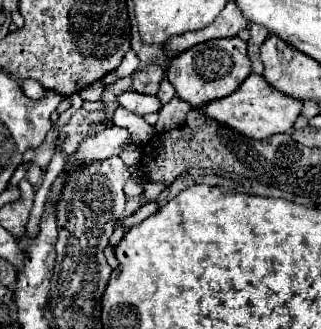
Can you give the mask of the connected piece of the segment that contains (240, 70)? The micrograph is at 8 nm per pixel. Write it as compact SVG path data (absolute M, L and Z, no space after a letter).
M240 37L230 39L212 39L208 43L200 43L178 57L170 59L168 65L168 81L174 85L178 97L192 107L204 107L210 101L228 97L234 93L244 79L252 73L252 65L248 59L246 43Z

